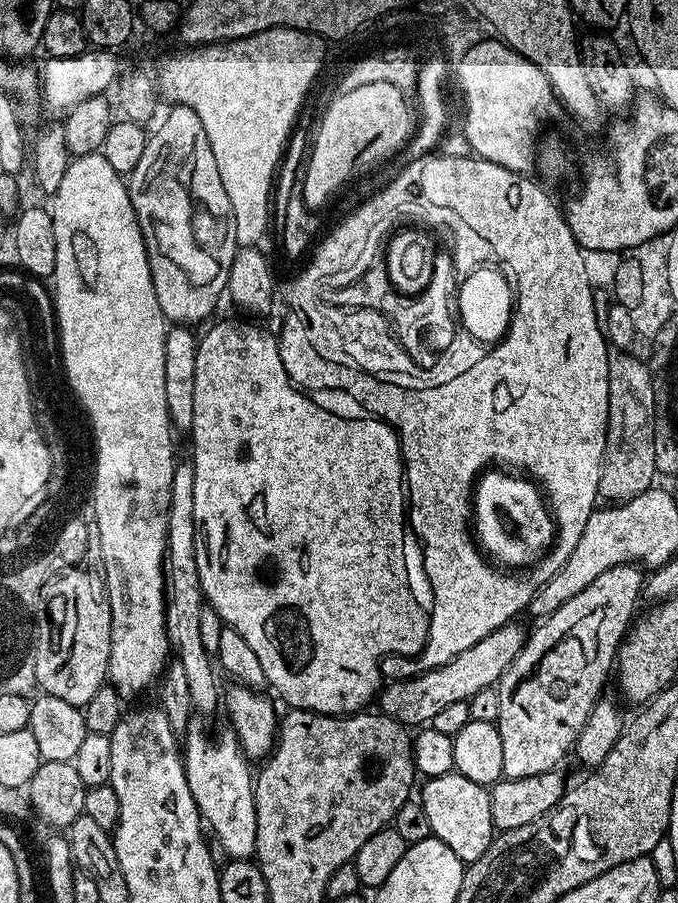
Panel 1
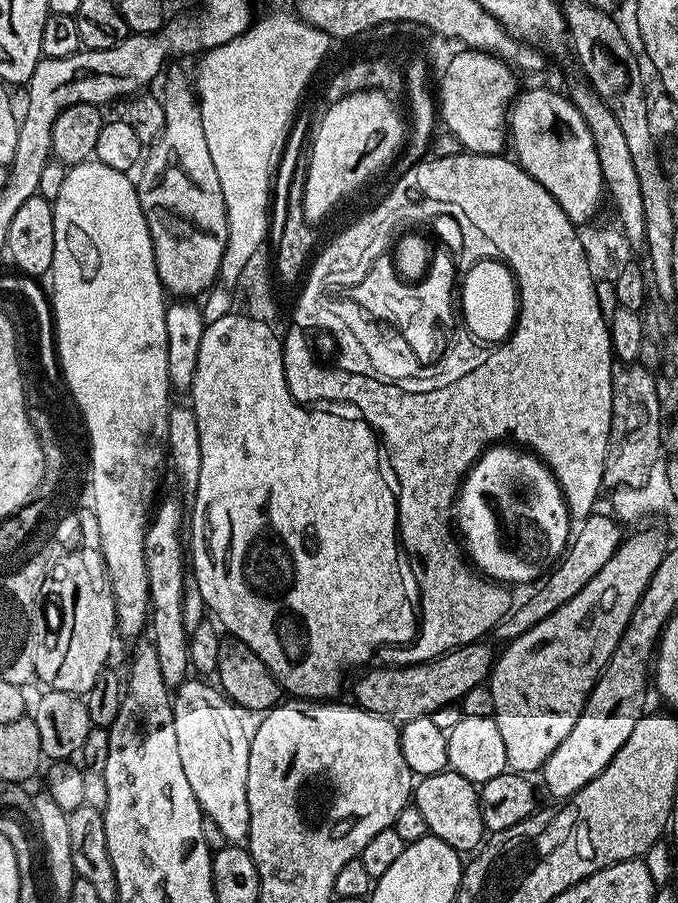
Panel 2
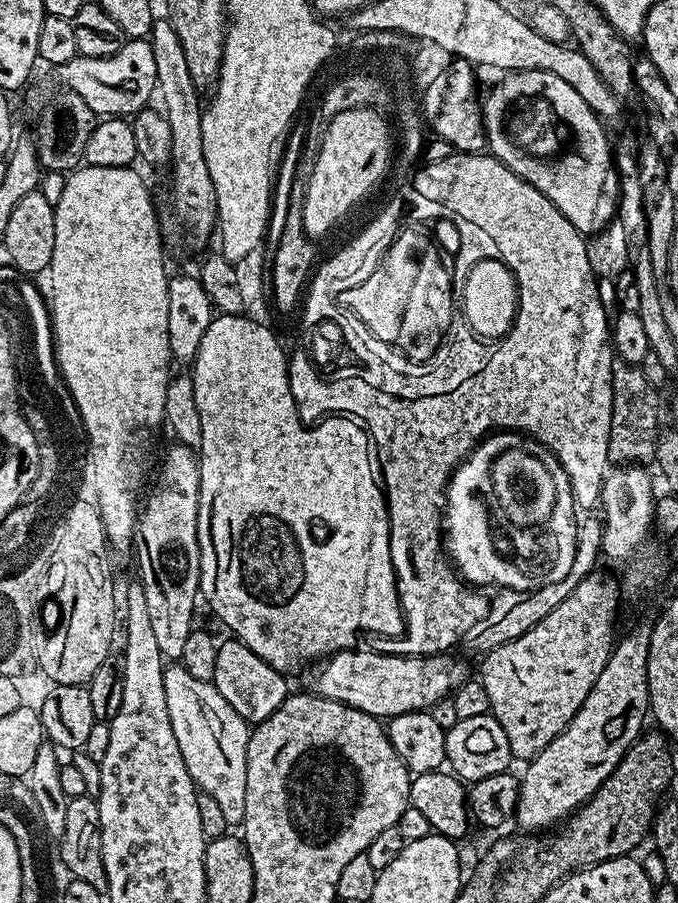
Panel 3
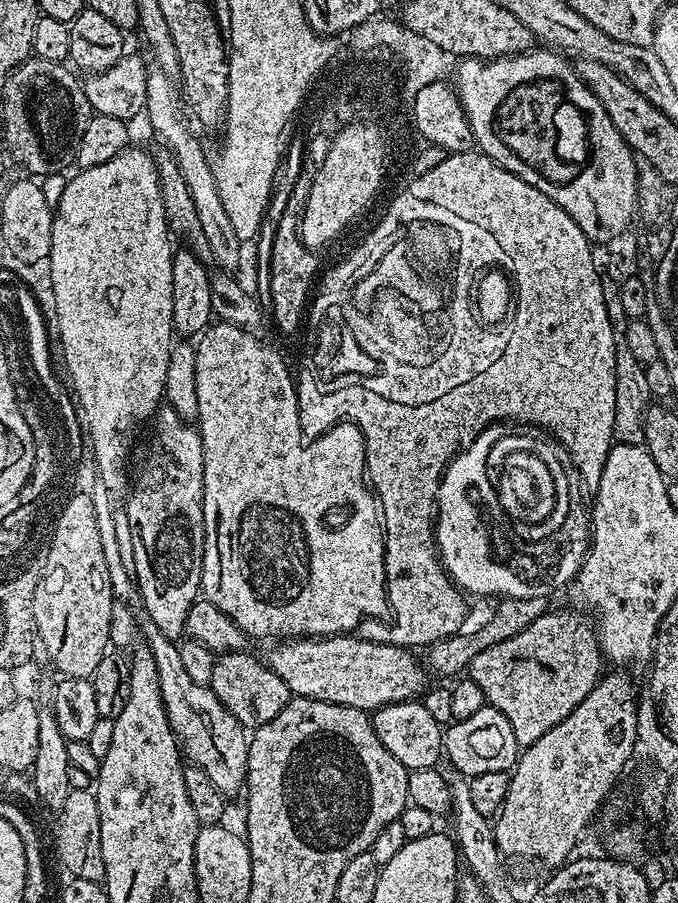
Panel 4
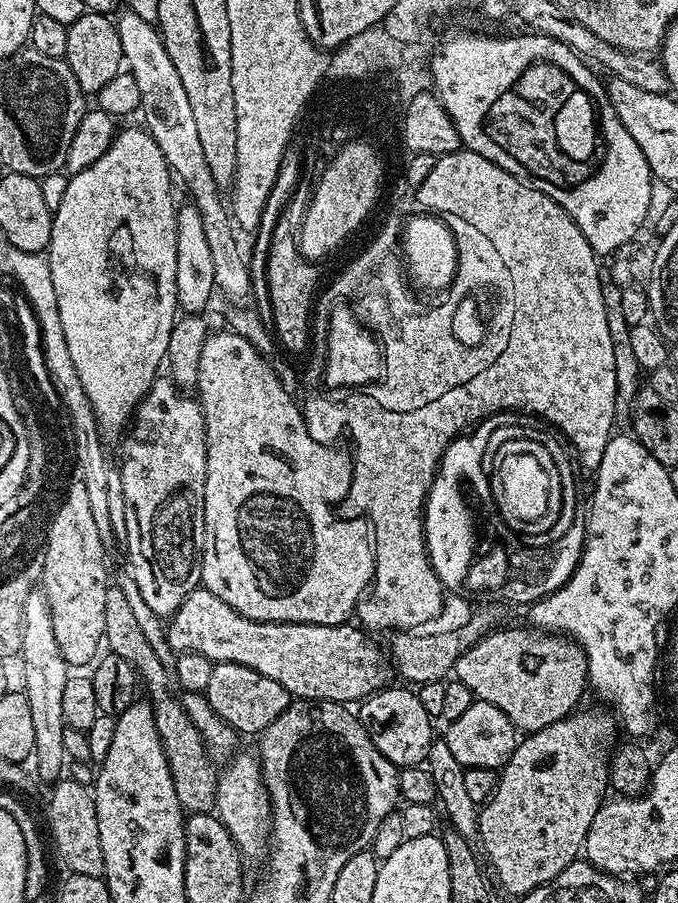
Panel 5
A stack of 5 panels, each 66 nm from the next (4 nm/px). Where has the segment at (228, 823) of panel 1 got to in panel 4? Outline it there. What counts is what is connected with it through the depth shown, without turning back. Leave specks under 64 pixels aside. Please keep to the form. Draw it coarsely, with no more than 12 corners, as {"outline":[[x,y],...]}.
{"outline":[[146,614],[138,628],[183,755],[231,794],[248,779],[249,733],[182,666]]}

